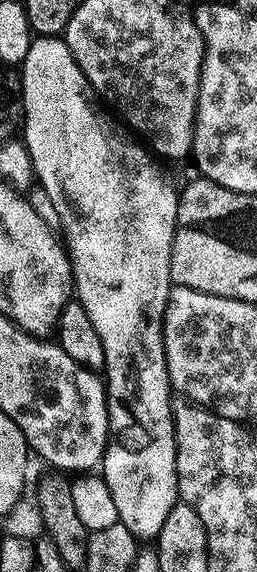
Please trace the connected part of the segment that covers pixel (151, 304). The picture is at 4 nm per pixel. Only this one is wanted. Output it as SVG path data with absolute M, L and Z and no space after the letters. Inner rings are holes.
M33 37L30 48L24 57L22 69L24 69L20 74L20 86L24 89L24 135L22 135L22 141L25 148L28 149L28 155L32 161L32 172L35 181L37 183L40 181L39 189L49 197L50 203L54 204L55 211L58 212L60 217L62 238L66 243L66 251L72 259L75 301L80 302L82 308L86 308L86 312L90 316L90 322L94 324L94 332L98 332L98 340L102 340L102 348L104 349L102 370L106 375L106 384L109 391L110 443L104 453L102 477L105 484L110 488L110 493L114 495L114 504L118 507L118 516L120 517L119 522L126 528L130 528L130 532L138 540L144 540L144 538L154 540L162 532L162 524L166 524L166 516L170 516L170 508L174 508L178 501L176 488L176 429L172 419L174 391L172 383L168 380L166 348L164 347L164 313L168 303L168 293L172 291L174 285L170 276L170 256L172 255L172 245L176 235L176 217L178 216L178 204L180 203L178 186L175 186L164 175L163 168L159 166L161 163L115 117L112 117L113 119L108 118L109 111L98 101L97 95L89 86L82 68L78 68L78 64L74 60L70 48L64 43L63 37Z

